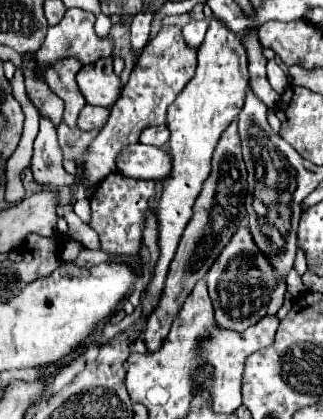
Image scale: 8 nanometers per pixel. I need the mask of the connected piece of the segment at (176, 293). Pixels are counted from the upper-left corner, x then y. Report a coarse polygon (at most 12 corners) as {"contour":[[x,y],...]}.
{"contour":[[238,121],[170,263],[142,341],[158,351],[234,231],[248,193]]}

